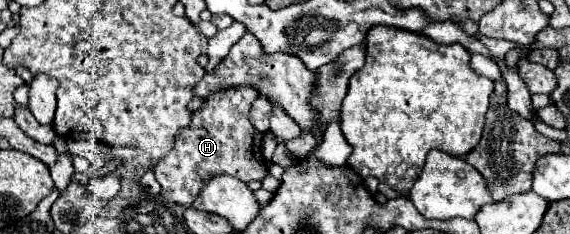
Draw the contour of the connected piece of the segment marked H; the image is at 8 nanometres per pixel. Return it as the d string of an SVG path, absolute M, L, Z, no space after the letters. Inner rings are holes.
M248 86L228 88L208 96L204 106L194 112L190 126L178 132L172 152L154 168L162 196L168 202L190 208L206 180L214 178L214 174L228 174L242 182L262 180L268 174L266 160L262 158L262 134L254 130L248 118L254 98L258 98L258 92Z

